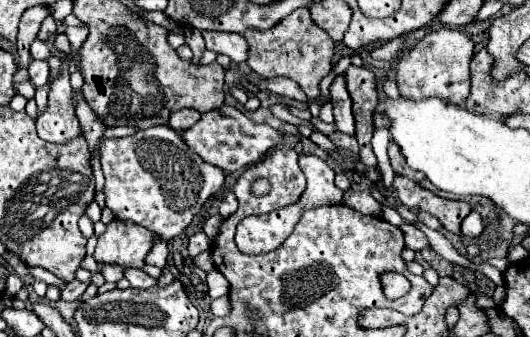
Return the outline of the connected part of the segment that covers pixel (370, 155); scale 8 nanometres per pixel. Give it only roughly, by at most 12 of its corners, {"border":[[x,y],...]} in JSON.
{"border":[[345,71],[353,99],[359,157],[377,167],[371,149],[373,115],[379,105],[373,71]]}

